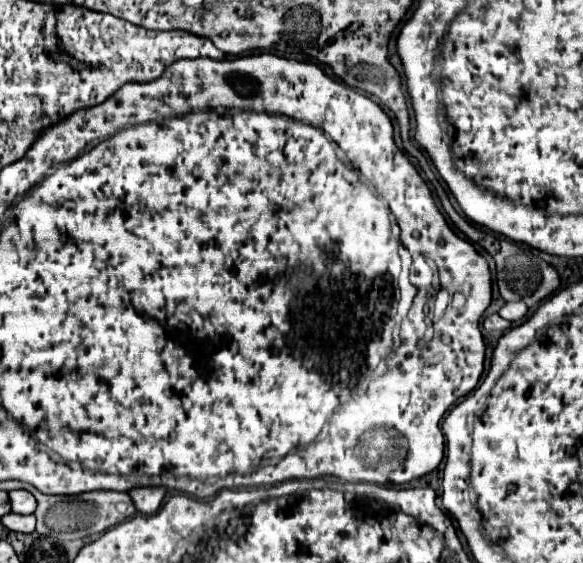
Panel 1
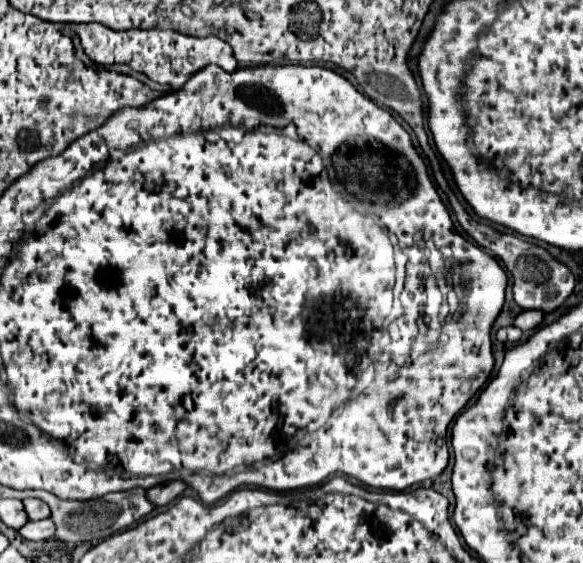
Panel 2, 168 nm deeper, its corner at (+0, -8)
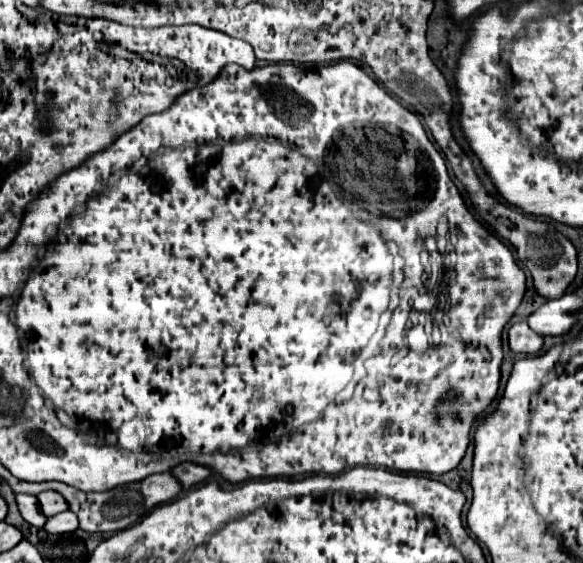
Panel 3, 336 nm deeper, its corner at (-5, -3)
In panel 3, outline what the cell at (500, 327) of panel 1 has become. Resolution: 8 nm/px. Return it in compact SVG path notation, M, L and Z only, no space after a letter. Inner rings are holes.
M525 321L513 323L509 329L509 347L513 353L537 355L543 347L543 335L535 333Z

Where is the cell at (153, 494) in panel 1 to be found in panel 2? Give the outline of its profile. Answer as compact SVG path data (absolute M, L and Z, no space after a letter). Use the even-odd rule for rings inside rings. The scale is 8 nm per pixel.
M166 482L166 484L158 484L158 486L150 488L150 490L146 492L146 496L148 496L148 500L150 500L156 508L160 508L160 506L170 504L174 498L178 498L178 496L184 492L184 488L186 488L184 482Z

